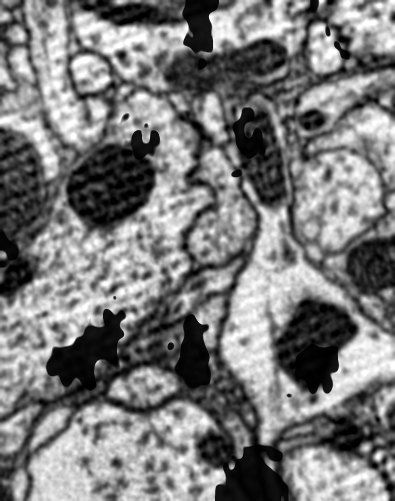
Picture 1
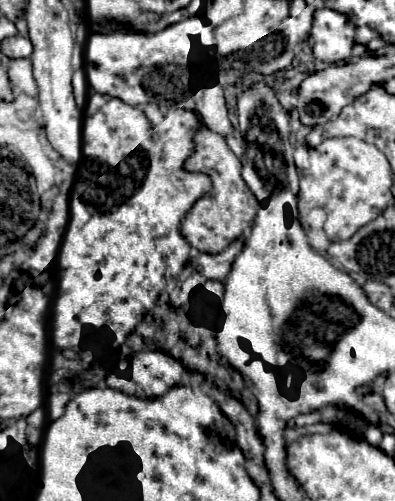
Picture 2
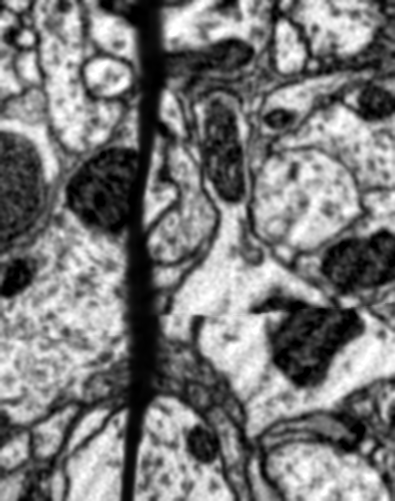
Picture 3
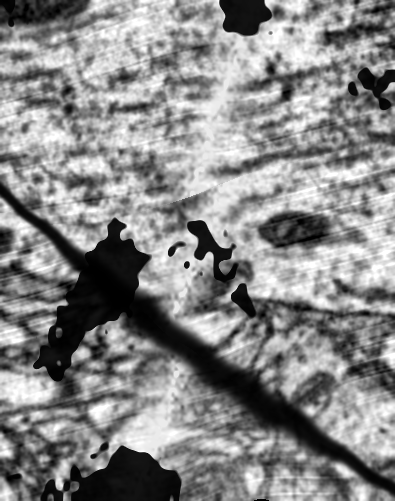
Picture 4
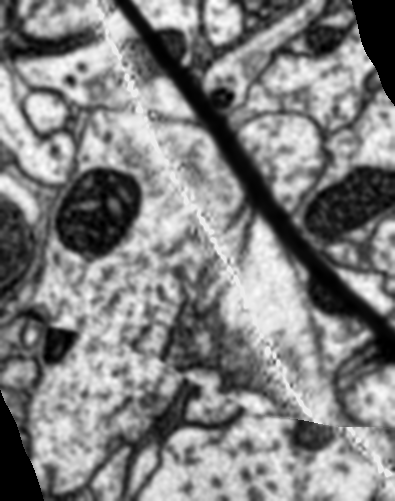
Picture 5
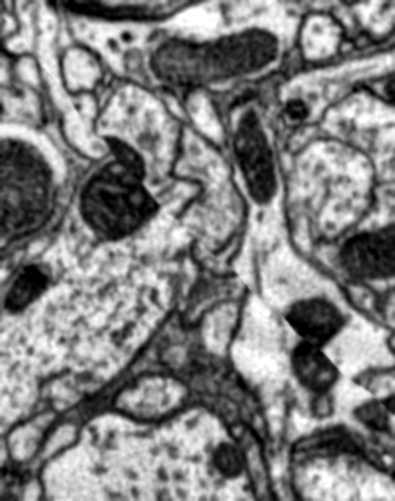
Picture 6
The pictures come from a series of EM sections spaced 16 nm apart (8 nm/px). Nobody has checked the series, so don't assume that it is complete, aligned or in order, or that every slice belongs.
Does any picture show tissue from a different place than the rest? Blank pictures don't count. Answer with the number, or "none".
4

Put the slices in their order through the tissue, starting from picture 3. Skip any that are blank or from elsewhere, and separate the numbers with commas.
3, 1, 2, 5, 6

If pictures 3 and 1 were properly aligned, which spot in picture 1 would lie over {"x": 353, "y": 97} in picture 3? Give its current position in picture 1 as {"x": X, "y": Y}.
{"x": 387, "y": 98}

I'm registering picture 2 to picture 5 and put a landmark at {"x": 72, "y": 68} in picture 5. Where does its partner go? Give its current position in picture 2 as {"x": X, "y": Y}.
{"x": 101, "y": 54}

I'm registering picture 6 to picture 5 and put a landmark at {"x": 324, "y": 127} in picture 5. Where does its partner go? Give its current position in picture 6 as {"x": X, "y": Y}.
{"x": 378, "y": 173}

